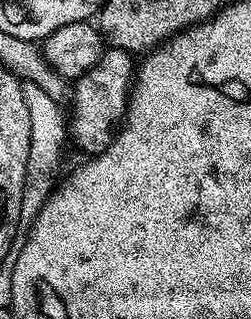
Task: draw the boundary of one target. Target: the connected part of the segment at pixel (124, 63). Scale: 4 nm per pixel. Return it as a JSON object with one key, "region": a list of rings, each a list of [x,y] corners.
{"region":[[[106,46],[101,53],[101,59],[98,63],[95,64],[91,69],[87,69],[87,73],[83,73],[77,80],[72,84],[71,87],[71,103],[73,99],[73,115],[71,111],[71,118],[68,120],[67,123],[67,131],[68,134],[71,136],[71,143],[78,147],[81,151],[86,151],[84,154],[86,156],[92,157],[95,155],[101,155],[106,151],[111,144],[113,144],[113,137],[115,132],[118,130],[119,124],[124,120],[125,117],[125,109],[129,106],[129,93],[131,90],[131,80],[134,78],[135,75],[135,59],[132,54],[128,51],[124,51],[123,49],[119,49],[118,47],[110,47]]]}

